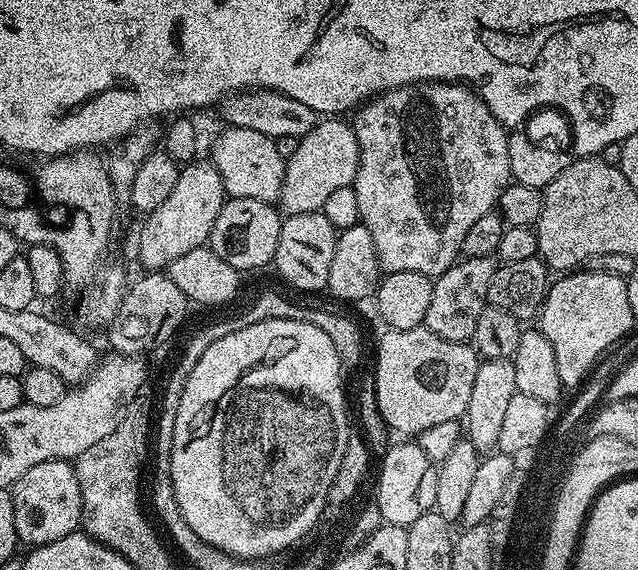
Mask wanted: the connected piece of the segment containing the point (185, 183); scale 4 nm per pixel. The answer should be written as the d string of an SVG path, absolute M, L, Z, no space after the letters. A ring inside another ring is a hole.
M196 159L188 161L182 166L177 175L177 184L173 186L173 192L169 199L157 207L157 211L146 214L143 230L139 233L139 261L147 271L163 271L173 263L173 259L181 259L181 255L194 249L202 249L210 242L213 223L217 223L217 214L221 212L223 202L227 197L225 187L221 183L221 175L217 167L210 160Z

